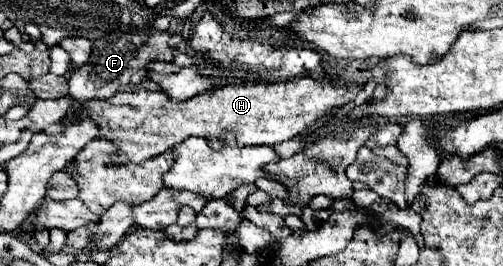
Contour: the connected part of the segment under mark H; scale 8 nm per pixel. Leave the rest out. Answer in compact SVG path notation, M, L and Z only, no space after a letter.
M151 62L149 78L157 82L163 92L121 92L109 100L87 102L83 110L83 116L91 116L99 122L101 128L111 130L111 134L107 134L107 140L113 140L119 154L135 164L171 150L173 146L185 142L189 136L203 136L217 148L219 142L225 140L225 134L233 132L239 146L275 146L283 140L295 138L313 122L323 118L329 110L341 108L347 102L355 100L355 96L363 90L361 84L333 86L331 82L319 82L309 76L297 76L285 82L231 84L217 88L219 78L197 72L197 66L179 66L175 62Z

